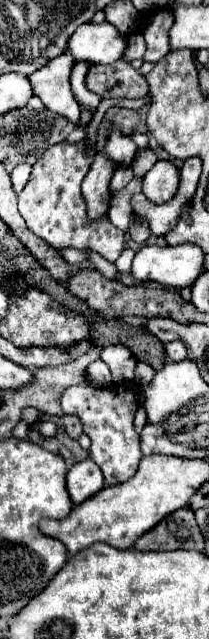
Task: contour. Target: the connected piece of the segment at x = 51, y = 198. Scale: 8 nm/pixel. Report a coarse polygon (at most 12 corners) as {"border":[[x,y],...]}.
{"border":[[57,143],[19,193],[27,227],[51,247],[114,263],[124,232],[87,219],[83,143]]}

